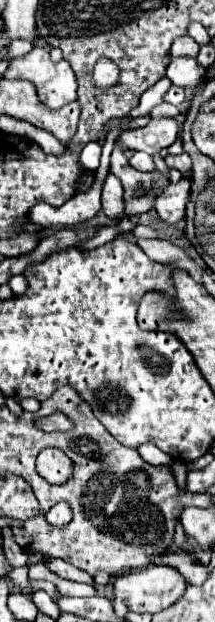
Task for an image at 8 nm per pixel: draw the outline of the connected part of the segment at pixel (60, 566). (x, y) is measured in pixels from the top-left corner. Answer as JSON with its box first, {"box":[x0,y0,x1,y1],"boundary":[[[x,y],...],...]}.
{"box":[47,559,93,584],"boundary":[[[48,559],[47,568],[62,579],[77,583],[93,584],[93,578],[87,572],[77,569],[62,559]]]}

